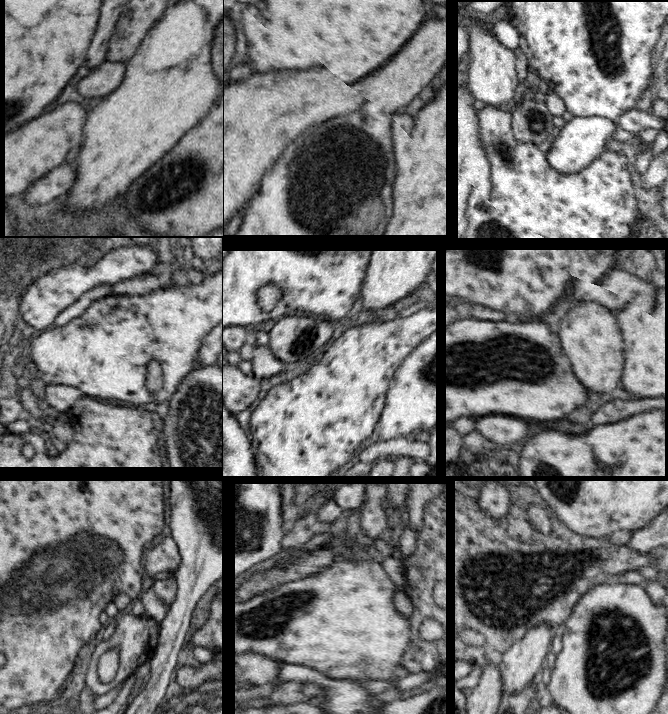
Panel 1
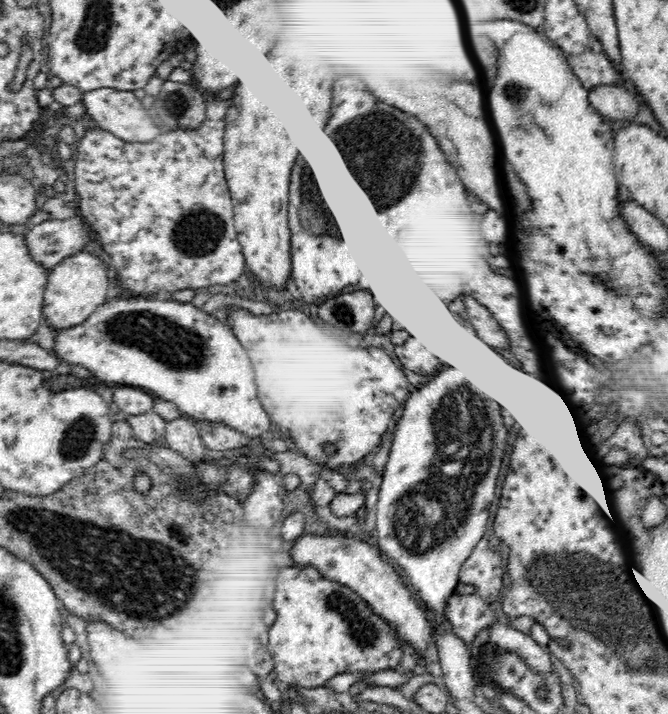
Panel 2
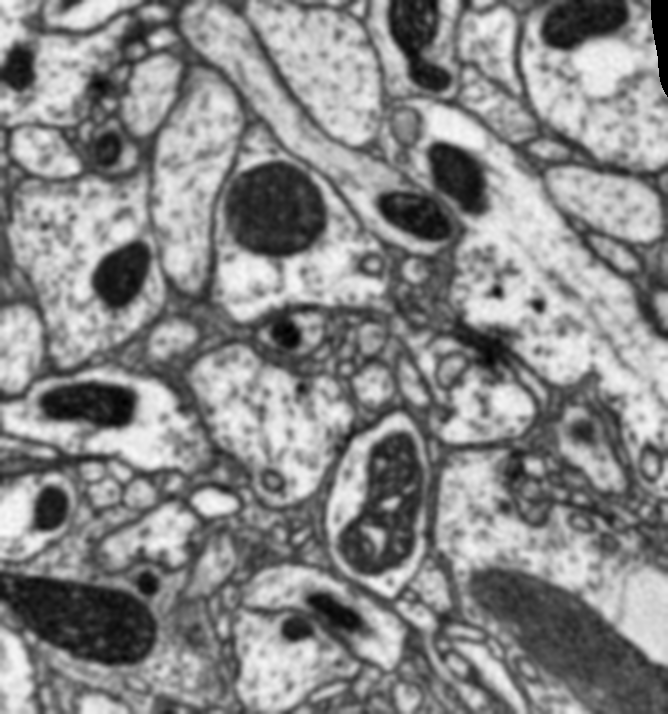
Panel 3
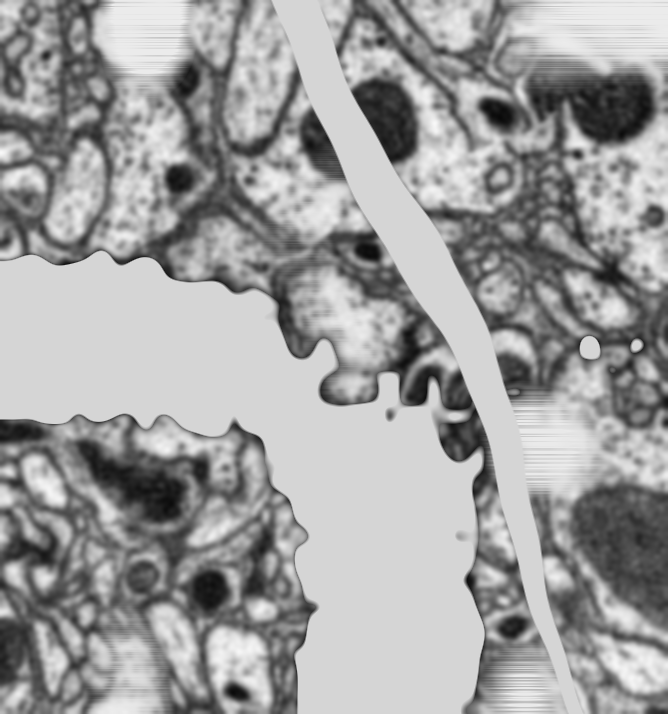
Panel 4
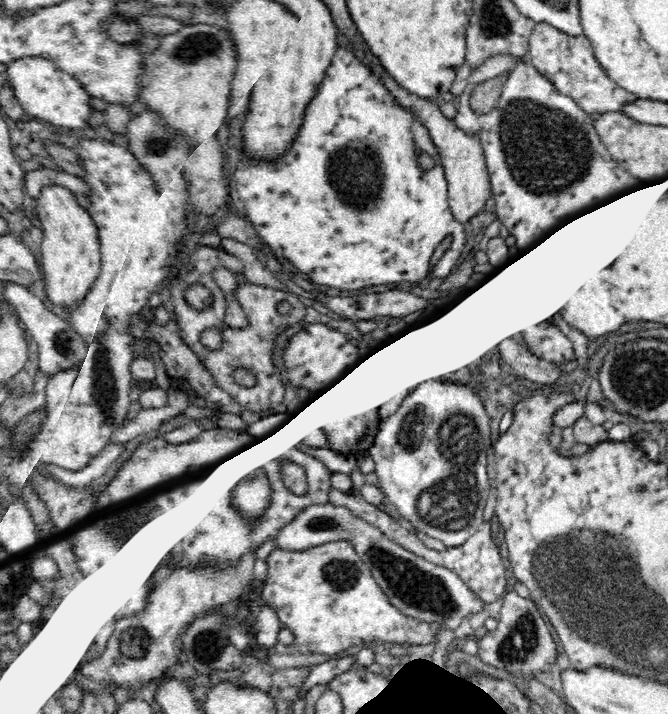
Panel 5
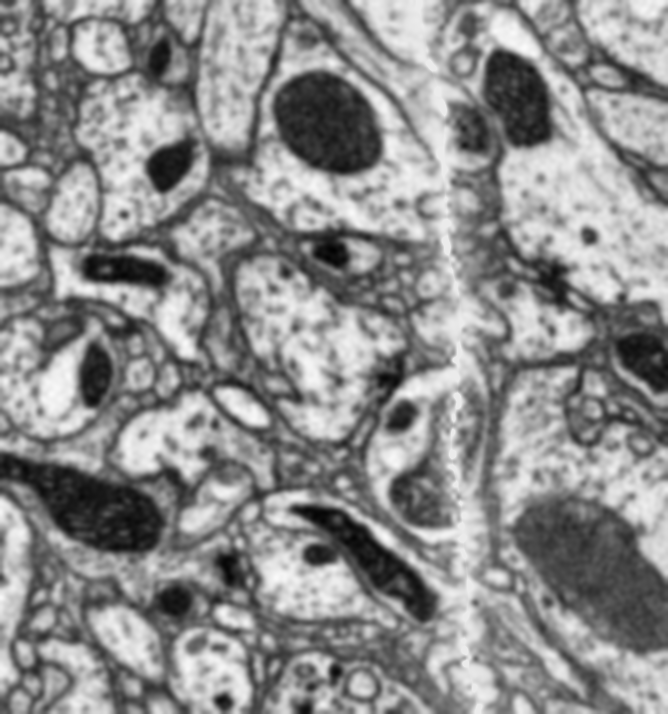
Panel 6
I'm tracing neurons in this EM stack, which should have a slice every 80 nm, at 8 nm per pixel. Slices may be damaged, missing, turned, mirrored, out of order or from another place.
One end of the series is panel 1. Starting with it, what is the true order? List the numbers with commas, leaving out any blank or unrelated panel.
1, 2, 3, 6, 4, 5

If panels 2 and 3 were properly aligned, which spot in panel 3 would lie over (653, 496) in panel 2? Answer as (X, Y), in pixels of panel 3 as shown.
(612, 535)

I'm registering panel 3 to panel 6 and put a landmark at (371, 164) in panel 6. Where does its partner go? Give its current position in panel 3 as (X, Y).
(310, 237)

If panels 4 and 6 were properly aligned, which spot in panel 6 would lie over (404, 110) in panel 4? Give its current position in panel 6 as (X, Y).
(354, 114)

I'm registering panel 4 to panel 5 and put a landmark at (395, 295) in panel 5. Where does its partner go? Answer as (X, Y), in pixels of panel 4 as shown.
(451, 224)

